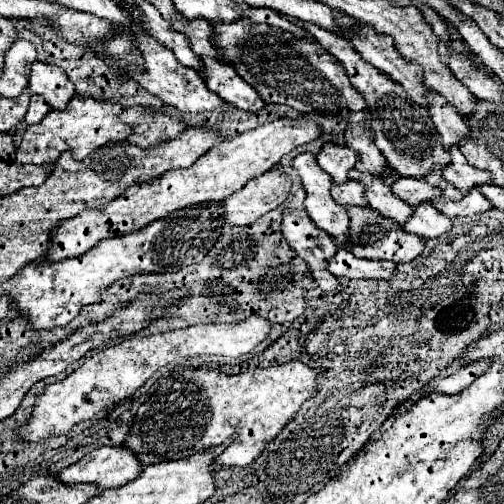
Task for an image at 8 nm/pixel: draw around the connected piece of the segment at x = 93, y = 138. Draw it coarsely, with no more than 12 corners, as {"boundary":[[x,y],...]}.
{"boundary":[[73,97],[31,125],[19,163],[75,161],[133,131],[119,103]]}

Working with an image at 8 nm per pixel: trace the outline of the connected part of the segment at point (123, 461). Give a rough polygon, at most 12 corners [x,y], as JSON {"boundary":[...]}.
{"boundary":[[101,447],[57,473],[63,485],[119,489],[141,473],[129,449]]}

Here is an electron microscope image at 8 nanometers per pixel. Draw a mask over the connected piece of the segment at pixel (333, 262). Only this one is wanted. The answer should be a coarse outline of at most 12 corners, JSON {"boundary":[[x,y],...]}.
{"boundary":[[347,249],[329,259],[345,279],[391,279],[393,261],[357,259]]}

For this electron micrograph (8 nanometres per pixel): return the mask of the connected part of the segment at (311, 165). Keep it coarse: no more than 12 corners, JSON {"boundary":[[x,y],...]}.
{"boundary":[[309,153],[291,167],[307,191],[313,223],[345,243],[349,217],[329,193],[329,175]]}

